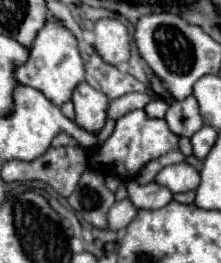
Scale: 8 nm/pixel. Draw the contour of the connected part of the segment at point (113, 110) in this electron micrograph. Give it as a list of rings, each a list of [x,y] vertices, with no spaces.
[[[126,93],[118,99],[112,99],[108,105],[108,117],[118,119],[120,115],[126,115],[132,109],[144,109],[152,97],[148,93]]]

